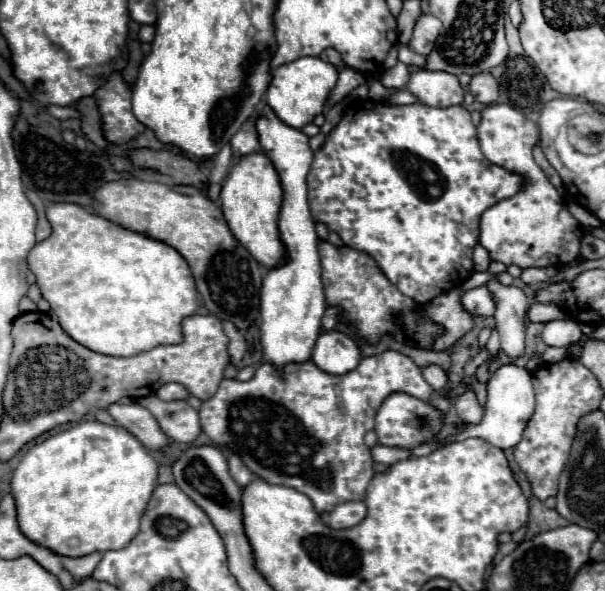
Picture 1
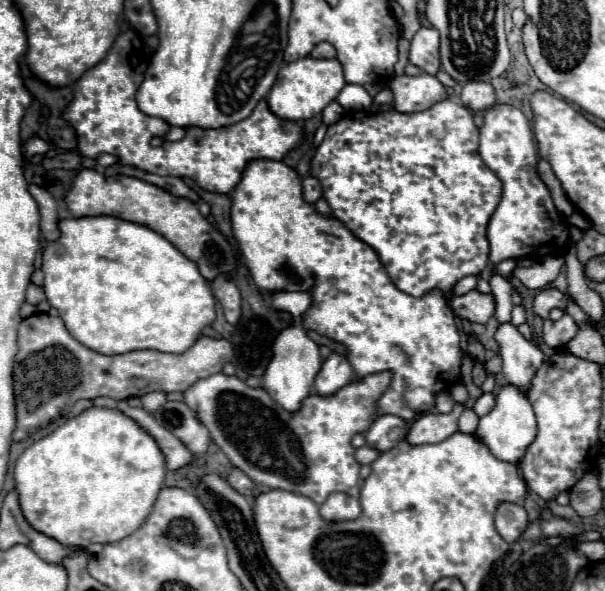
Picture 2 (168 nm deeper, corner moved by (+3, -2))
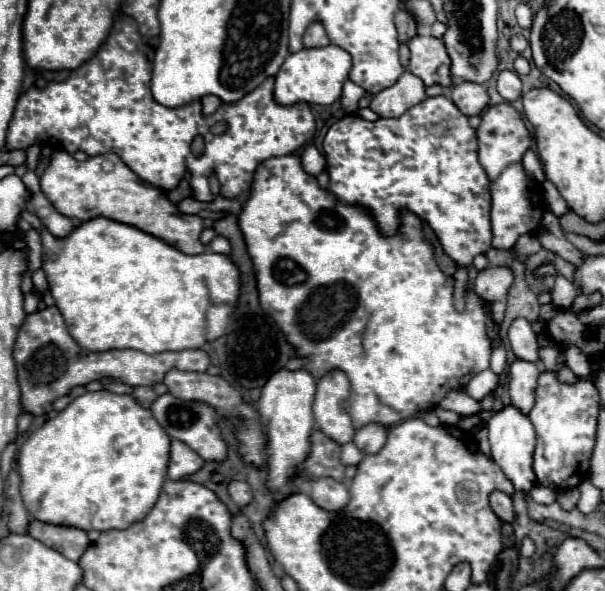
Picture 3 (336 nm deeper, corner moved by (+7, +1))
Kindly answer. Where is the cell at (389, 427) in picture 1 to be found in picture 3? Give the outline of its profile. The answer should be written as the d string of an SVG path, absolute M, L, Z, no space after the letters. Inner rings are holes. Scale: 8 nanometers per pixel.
M368 424L368 426L362 426L356 430L354 444L366 454L376 454L386 444L386 434L388 434L388 430L384 426Z

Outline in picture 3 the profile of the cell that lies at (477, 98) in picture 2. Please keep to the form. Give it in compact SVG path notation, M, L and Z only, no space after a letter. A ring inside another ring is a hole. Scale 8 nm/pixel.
M458 82L452 88L452 102L464 116L478 116L488 106L488 92L484 86L474 82Z

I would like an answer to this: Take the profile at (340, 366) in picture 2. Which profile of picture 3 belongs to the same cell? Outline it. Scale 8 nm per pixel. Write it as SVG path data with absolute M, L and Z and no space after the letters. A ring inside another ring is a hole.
M334 370L326 374L316 384L316 398L314 398L314 418L320 432L332 438L338 444L352 442L354 426L348 414L348 378Z

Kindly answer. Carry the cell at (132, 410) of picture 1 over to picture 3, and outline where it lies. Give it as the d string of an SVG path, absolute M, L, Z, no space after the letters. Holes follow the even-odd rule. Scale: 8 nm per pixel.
M172 440L172 450L170 450L170 464L168 464L168 478L170 480L182 480L194 472L198 472L204 466L204 460L184 442Z

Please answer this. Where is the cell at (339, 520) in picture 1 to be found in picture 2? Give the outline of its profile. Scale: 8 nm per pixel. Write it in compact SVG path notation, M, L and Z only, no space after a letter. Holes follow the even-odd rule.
M332 493L332 497L320 505L324 521L354 521L360 513L360 501L356 497L348 497L346 493Z

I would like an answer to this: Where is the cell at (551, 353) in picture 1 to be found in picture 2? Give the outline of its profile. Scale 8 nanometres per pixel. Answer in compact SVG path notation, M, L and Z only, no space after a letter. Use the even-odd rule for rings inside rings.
M512 323L498 325L494 339L504 361L504 377L508 383L520 385L520 389L526 391L532 381L532 373L536 373L536 369L544 363L544 353L534 343L524 339Z

